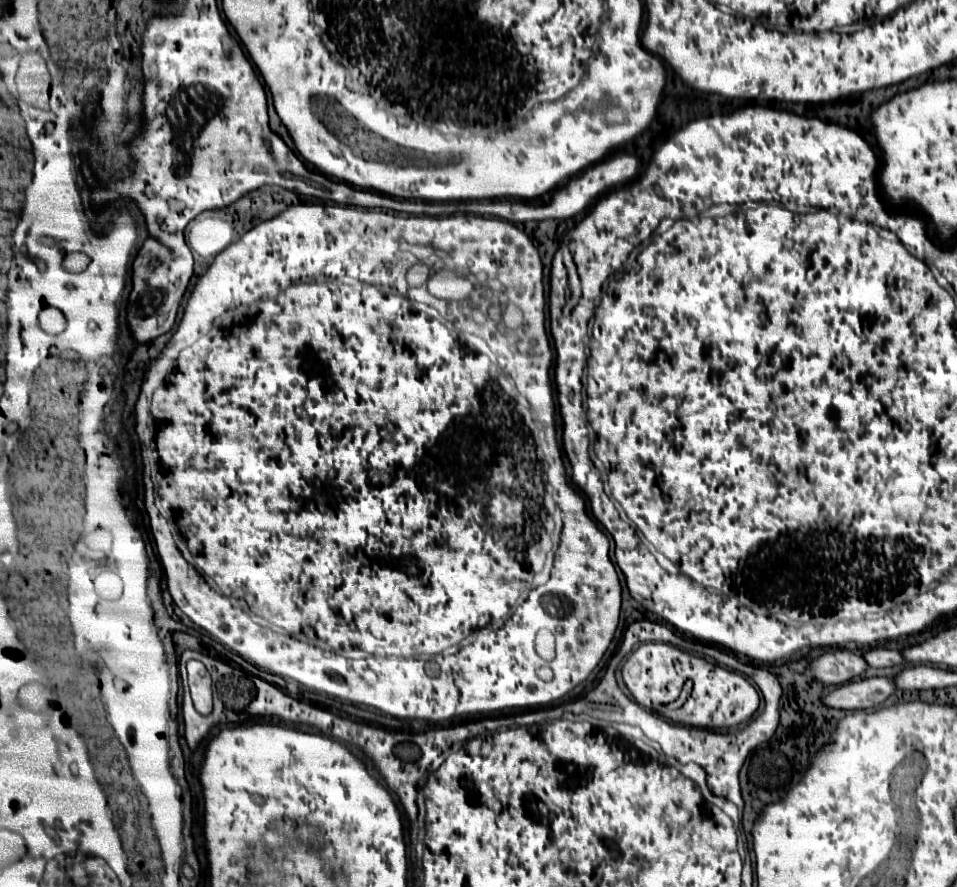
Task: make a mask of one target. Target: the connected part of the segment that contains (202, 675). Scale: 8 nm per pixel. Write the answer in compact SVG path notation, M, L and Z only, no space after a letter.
M188 662L188 684L190 684L190 692L192 692L192 700L194 700L194 708L208 716L212 712L212 678L208 676L208 670L202 662Z

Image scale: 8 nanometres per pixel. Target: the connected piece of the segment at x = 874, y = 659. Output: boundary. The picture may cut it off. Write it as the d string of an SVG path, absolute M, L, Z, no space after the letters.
M874 648L864 652L866 662L872 668L890 668L890 666L904 666L904 654L898 650L886 650L886 648Z

